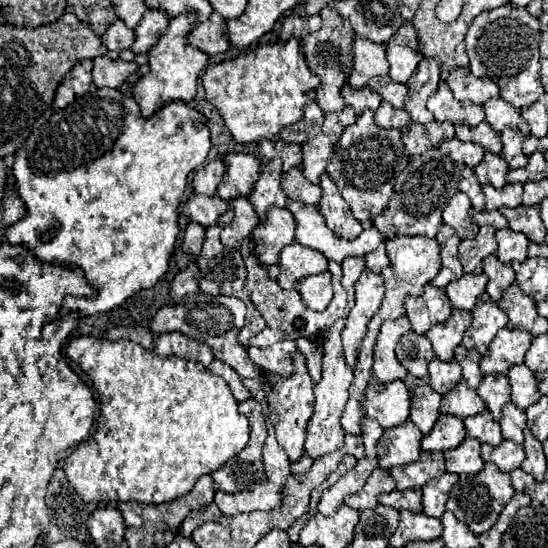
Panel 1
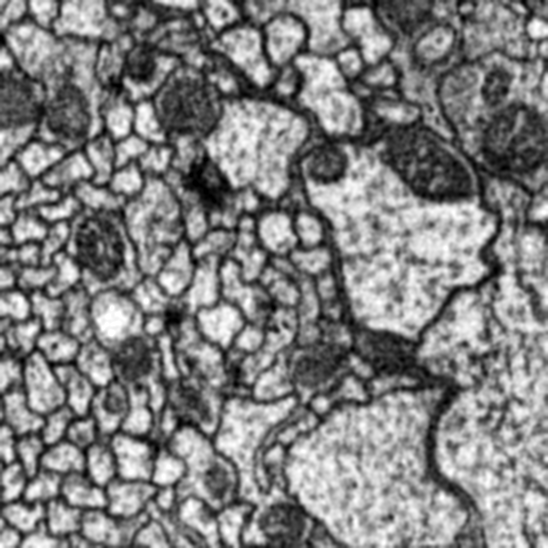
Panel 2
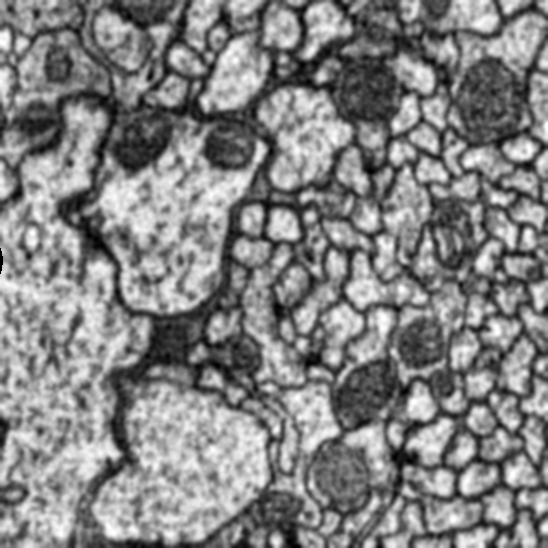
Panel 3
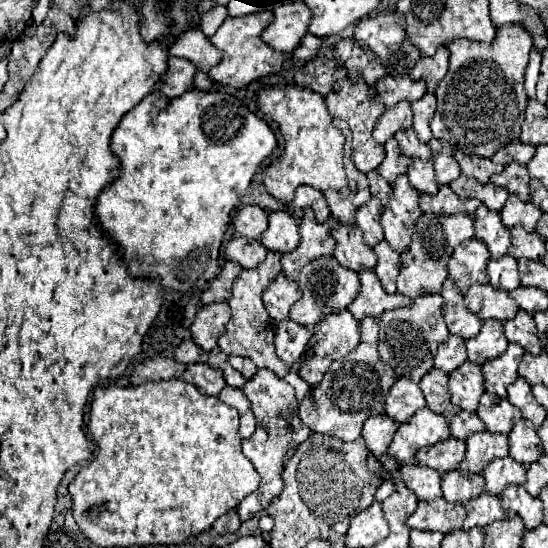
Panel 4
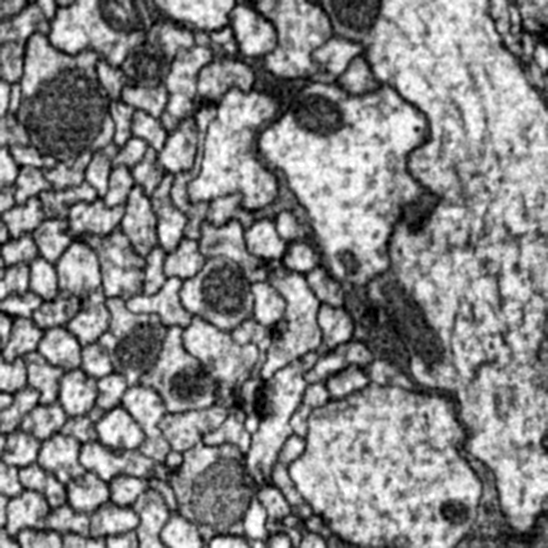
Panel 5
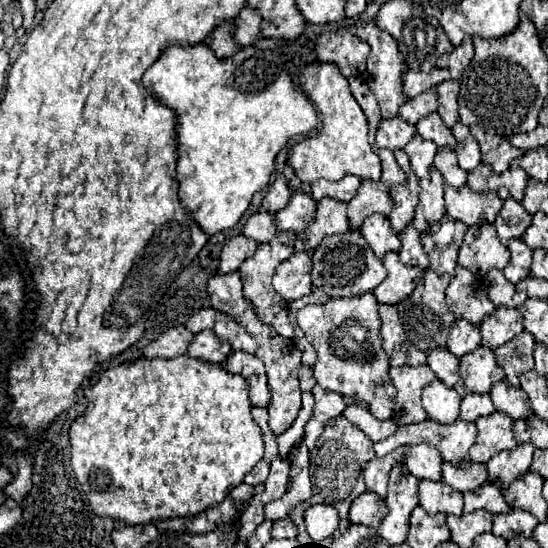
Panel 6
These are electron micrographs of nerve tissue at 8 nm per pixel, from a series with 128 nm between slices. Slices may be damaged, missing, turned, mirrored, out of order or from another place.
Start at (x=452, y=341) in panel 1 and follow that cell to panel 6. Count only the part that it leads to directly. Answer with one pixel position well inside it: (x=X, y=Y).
(x=479, y=370)

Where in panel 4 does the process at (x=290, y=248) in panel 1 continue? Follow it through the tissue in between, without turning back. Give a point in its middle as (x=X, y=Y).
(x=338, y=333)

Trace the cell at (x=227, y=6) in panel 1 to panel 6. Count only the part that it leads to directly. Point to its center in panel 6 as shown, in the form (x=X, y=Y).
(x=323, y=2)

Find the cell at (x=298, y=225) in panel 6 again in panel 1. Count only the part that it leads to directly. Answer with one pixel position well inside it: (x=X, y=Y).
(x=243, y=170)

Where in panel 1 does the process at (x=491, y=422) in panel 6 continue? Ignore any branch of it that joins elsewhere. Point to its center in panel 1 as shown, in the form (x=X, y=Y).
(x=463, y=402)

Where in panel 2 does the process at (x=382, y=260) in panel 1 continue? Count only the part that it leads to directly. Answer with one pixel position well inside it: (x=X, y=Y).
(x=152, y=326)

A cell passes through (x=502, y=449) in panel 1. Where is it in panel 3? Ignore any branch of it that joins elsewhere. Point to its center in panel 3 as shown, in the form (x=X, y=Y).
(x=541, y=501)

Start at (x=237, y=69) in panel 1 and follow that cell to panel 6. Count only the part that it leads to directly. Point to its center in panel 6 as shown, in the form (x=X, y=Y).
(x=341, y=147)

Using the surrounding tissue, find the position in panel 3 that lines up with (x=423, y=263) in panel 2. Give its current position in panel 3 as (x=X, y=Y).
(x=132, y=249)

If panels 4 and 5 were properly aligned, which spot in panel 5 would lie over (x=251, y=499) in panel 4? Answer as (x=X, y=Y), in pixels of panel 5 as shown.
(x=296, y=499)

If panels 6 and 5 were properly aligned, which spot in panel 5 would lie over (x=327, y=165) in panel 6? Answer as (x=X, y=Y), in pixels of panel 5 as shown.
(x=236, y=197)

